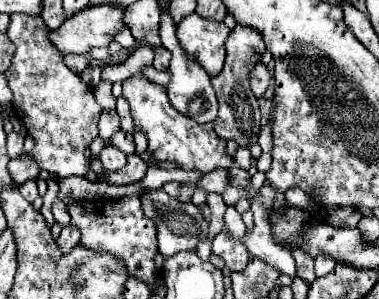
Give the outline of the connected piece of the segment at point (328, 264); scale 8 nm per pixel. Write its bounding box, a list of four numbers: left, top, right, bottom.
[314,255,335,277]

